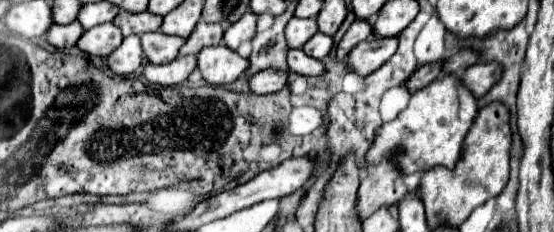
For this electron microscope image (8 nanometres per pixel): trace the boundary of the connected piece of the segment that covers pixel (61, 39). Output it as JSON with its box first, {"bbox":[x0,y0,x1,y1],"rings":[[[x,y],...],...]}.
{"bbox":[48,21,84,49],"rings":[[[78,21],[70,23],[70,25],[52,25],[50,31],[48,31],[48,41],[50,45],[58,47],[58,49],[70,49],[70,47],[76,47],[80,35],[84,33],[84,27],[80,27]]]}

